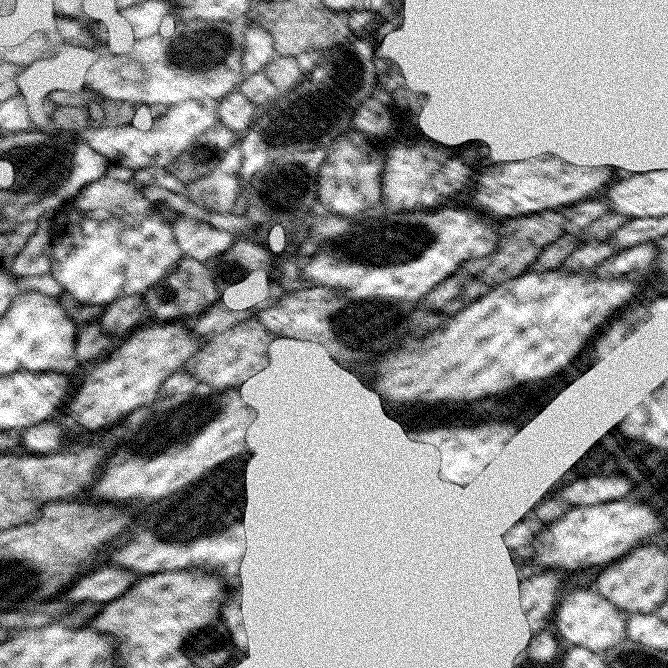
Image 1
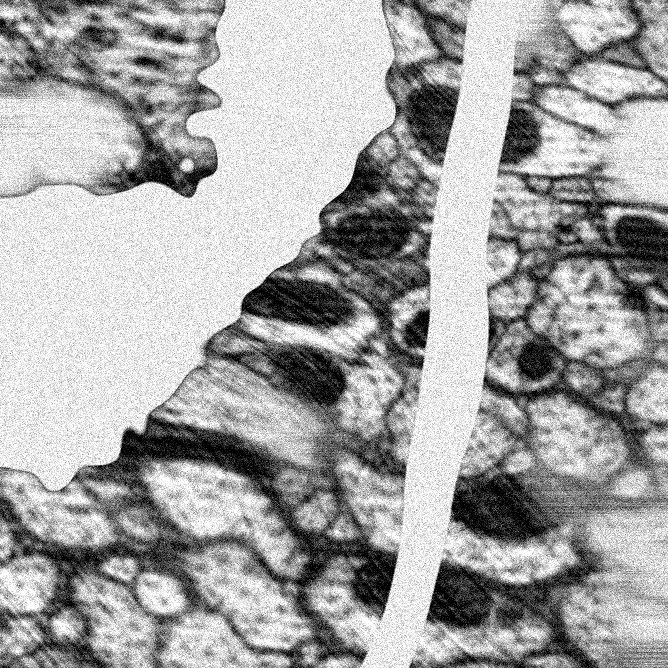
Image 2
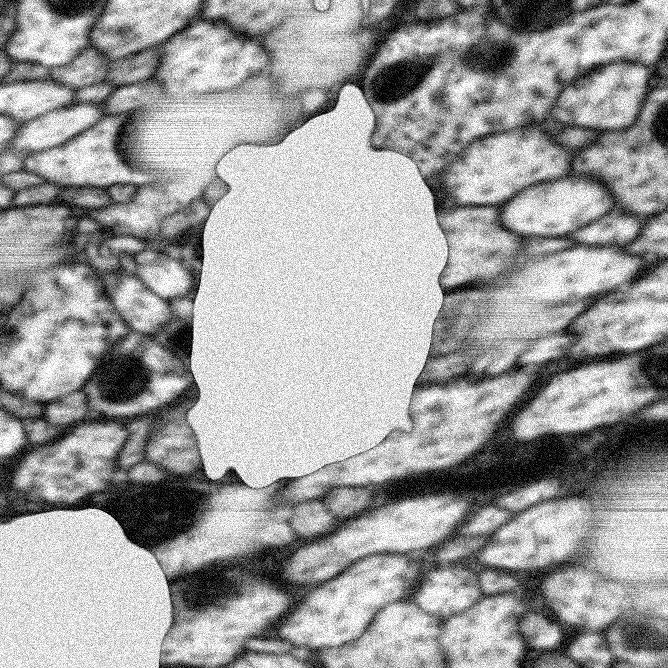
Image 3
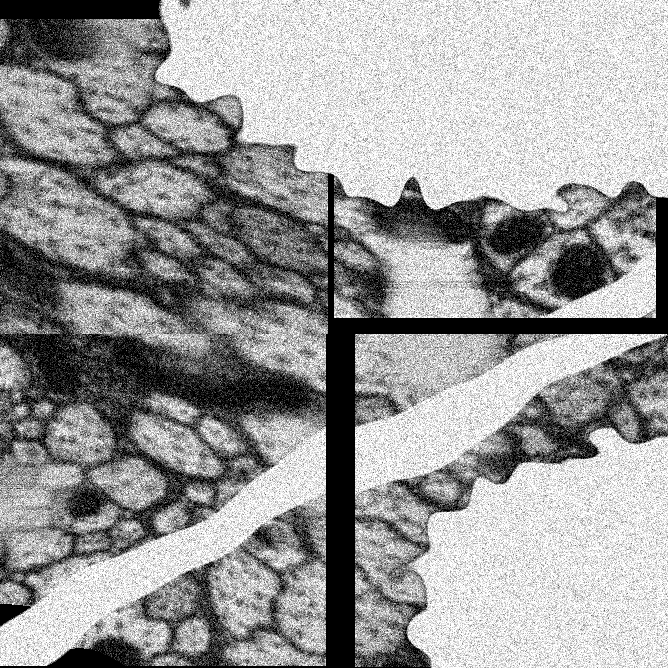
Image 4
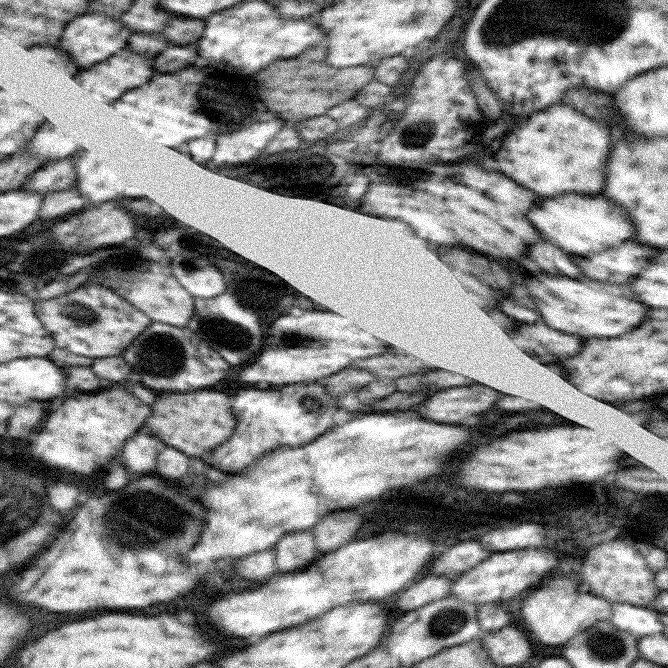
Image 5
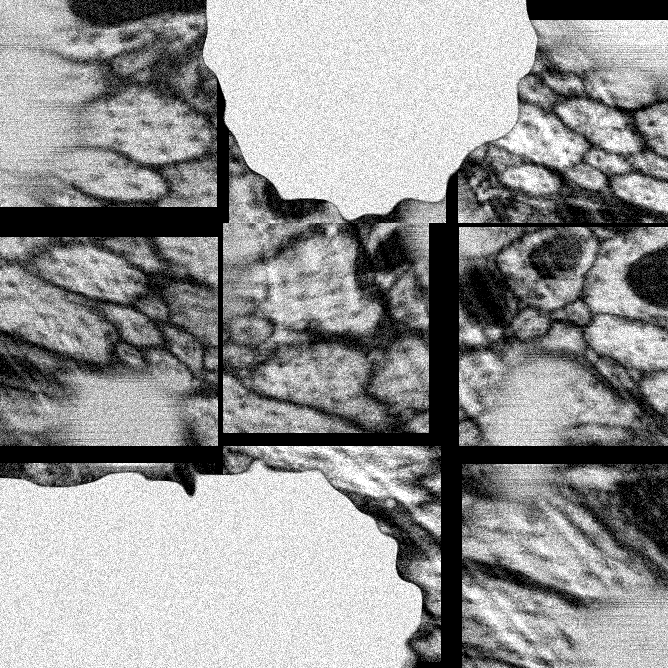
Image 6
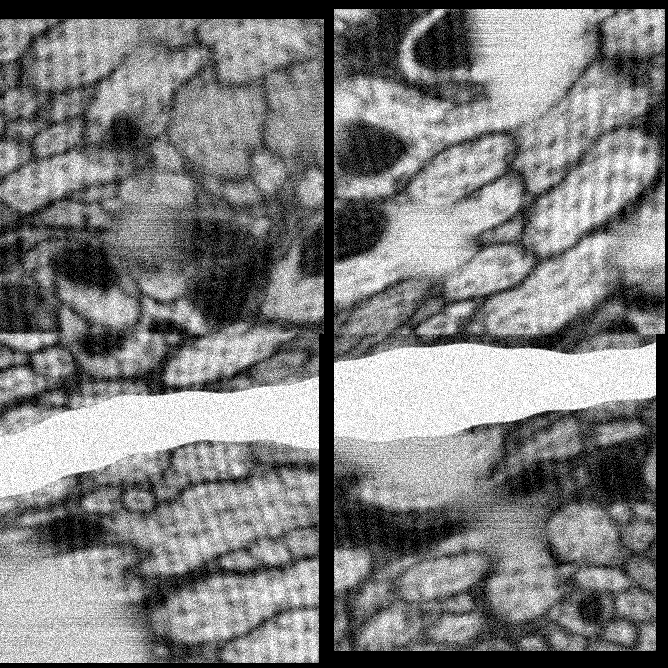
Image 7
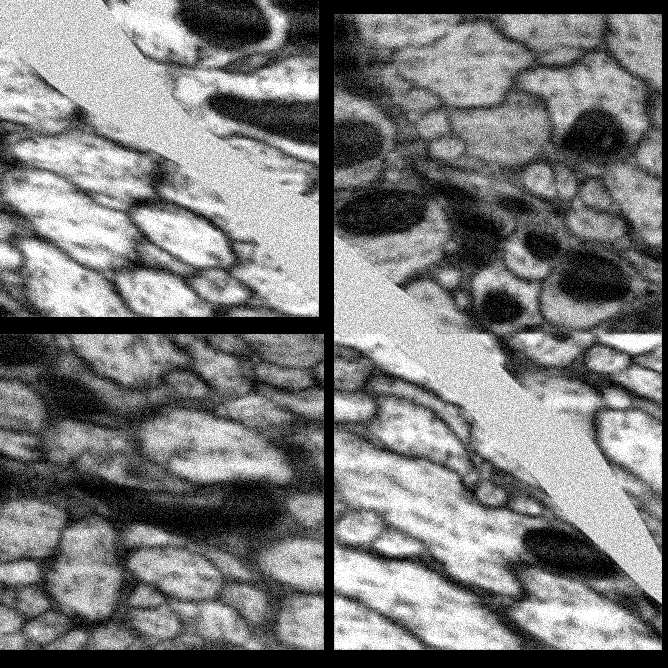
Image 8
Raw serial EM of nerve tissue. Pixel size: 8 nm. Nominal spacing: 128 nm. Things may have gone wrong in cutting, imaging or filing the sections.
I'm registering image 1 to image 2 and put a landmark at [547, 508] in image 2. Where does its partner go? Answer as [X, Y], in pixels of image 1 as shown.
[123, 445]

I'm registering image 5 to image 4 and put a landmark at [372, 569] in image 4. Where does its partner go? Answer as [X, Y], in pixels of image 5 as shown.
[355, 654]

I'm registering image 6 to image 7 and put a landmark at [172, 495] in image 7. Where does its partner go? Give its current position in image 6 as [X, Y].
[387, 426]

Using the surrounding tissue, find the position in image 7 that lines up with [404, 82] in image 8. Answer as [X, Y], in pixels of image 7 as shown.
[298, 57]

